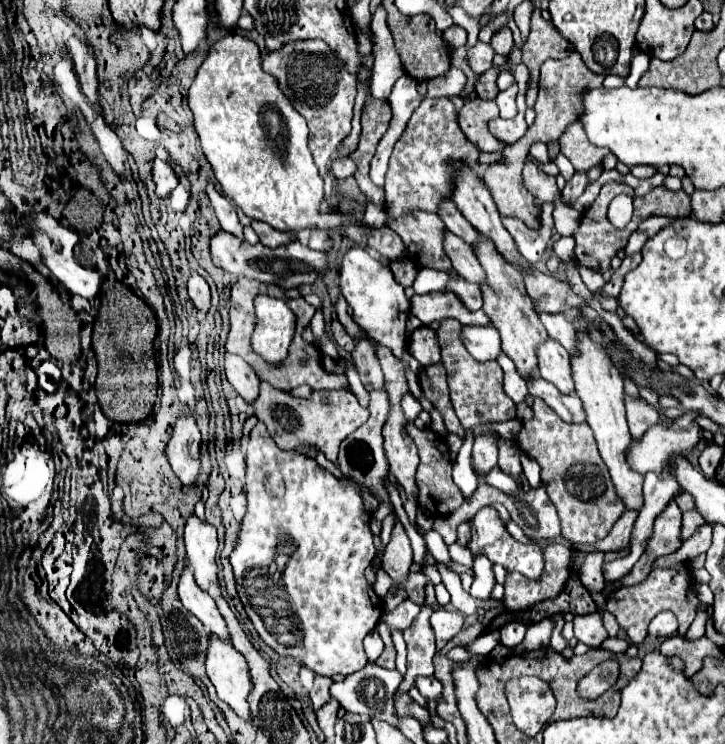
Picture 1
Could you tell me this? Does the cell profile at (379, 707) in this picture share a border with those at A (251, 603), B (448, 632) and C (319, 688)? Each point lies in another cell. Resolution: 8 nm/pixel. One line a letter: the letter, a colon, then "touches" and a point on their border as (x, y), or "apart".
A: touches (352, 671)
B: apart
C: touches (329, 688)

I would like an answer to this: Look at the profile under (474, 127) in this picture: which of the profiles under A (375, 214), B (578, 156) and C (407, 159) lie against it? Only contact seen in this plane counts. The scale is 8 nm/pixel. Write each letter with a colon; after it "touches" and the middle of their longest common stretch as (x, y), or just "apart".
A: apart
B: apart
C: touches (465, 134)

